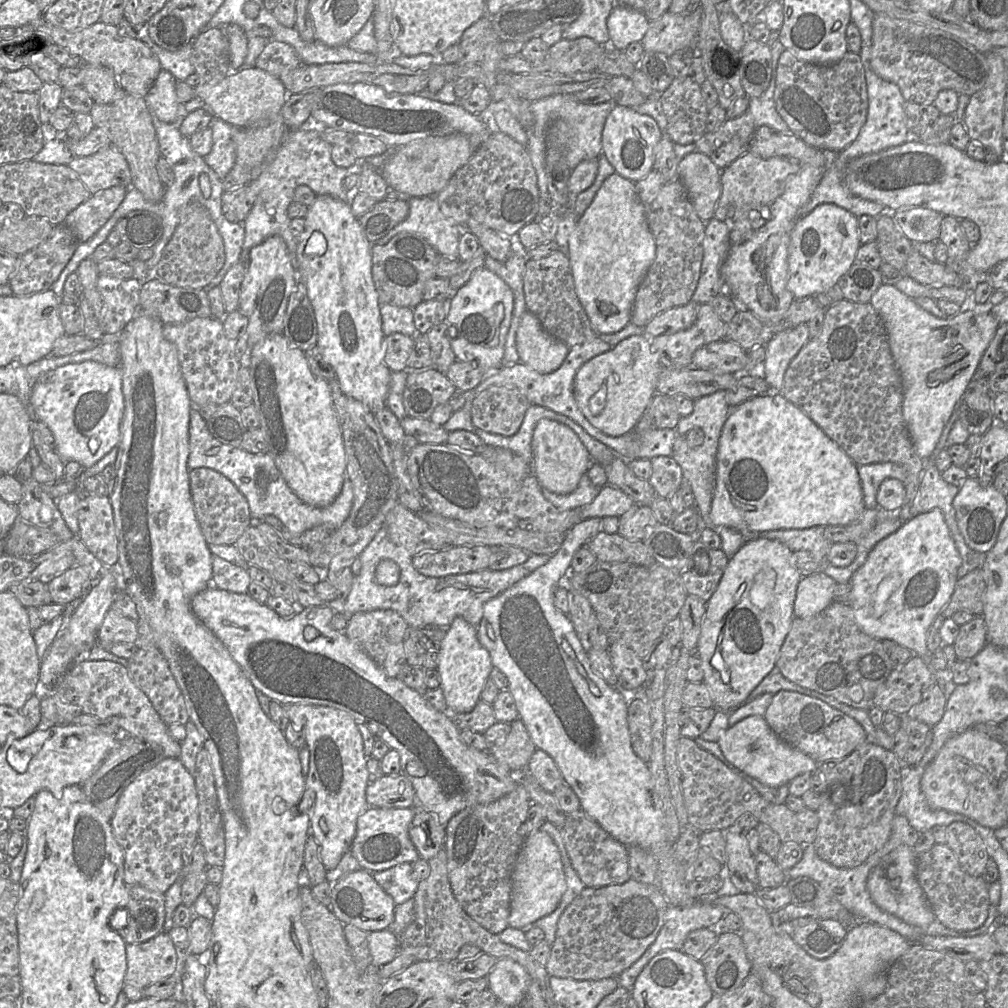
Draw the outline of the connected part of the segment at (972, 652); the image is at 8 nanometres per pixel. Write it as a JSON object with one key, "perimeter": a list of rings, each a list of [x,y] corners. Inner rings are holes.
{"perimeter":[[[975,616],[961,625],[954,647],[957,660],[970,661],[987,643],[986,624],[982,616]]]}

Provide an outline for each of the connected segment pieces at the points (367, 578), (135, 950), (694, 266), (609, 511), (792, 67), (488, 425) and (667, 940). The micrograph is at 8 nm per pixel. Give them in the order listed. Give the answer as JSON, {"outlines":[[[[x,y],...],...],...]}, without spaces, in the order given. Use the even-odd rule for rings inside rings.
{"outlines":[[[[383,526],[358,558],[361,562],[361,569],[353,581],[347,599],[334,599],[327,603],[336,613],[342,613],[349,619],[358,612],[394,610],[409,627],[423,629],[428,626],[438,626],[448,629],[456,617],[462,617],[478,628],[483,617],[485,603],[545,565],[551,555],[531,554],[526,562],[505,570],[485,569],[465,574],[428,577],[415,569],[412,562],[413,556],[403,547],[394,544],[388,536],[386,527]],[[385,559],[393,560],[400,568],[400,578],[394,586],[382,586],[375,579],[376,567],[381,560]]],[[[161,932],[146,942],[126,944],[126,959],[125,983],[134,987],[144,989],[173,975],[176,975],[181,982],[181,974],[183,972],[182,953],[175,948],[167,932]]],[[[653,169],[635,182],[635,189],[656,243],[656,258],[638,288],[632,309],[631,322],[644,327],[658,314],[692,299],[701,275],[706,223],[695,212],[680,179],[667,180]]],[[[605,485],[592,503],[582,507],[582,520],[587,518],[604,518],[616,516],[620,518],[635,506],[634,501],[622,490],[611,485]]],[[[786,49],[778,60],[774,100],[777,112],[787,123],[793,135],[817,149],[843,151],[857,138],[868,113],[867,83],[859,53],[848,51],[836,63],[814,64],[798,59]]],[[[492,385],[473,400],[472,423],[476,429],[488,433],[513,436],[530,406],[516,386]]],[[[712,893],[706,896],[701,896],[695,904],[688,907],[674,907],[668,906],[667,911],[664,916],[664,923],[659,931],[656,940],[649,946],[649,948],[644,952],[644,954],[633,963],[628,969],[623,971],[618,977],[618,985],[625,988],[631,993],[633,990],[635,981],[645,965],[657,954],[665,950],[681,950],[688,934],[694,930],[701,928],[711,928],[713,929],[716,924],[719,923],[720,919],[724,917],[728,912],[724,907],[717,906],[714,904],[714,900],[720,897],[717,893]]]]}

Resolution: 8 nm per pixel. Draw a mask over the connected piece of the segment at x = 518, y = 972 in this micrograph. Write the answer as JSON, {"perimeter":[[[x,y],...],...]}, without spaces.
{"perimeter":[[[510,958],[498,959],[487,978],[497,1000],[511,1007],[523,1000],[531,980],[526,969]]]}

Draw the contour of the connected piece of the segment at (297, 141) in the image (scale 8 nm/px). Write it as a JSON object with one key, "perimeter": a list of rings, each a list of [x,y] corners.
{"perimeter":[[[309,120],[298,129],[288,129],[280,146],[274,152],[270,161],[265,165],[257,179],[247,184],[253,187],[256,195],[254,205],[244,224],[245,236],[239,262],[246,265],[250,250],[261,244],[271,236],[280,236],[288,250],[291,264],[294,268],[294,280],[302,280],[297,259],[297,241],[290,230],[291,219],[288,216],[288,207],[294,201],[294,191],[298,186],[305,185],[319,195],[328,195],[335,199],[347,202],[347,193],[343,186],[348,173],[360,174],[362,166],[357,163],[349,168],[341,168],[334,164],[331,158],[332,145],[326,142],[322,132],[315,130]]]}

